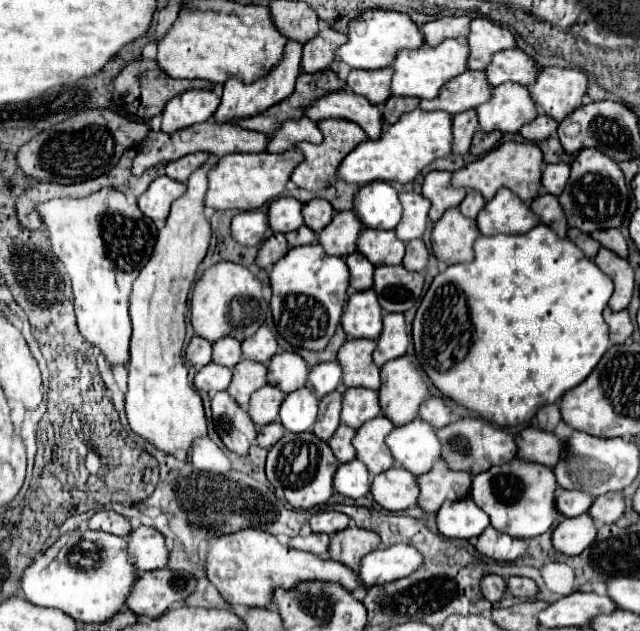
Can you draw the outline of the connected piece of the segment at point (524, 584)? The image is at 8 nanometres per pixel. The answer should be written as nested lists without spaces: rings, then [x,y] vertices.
[[[510,577],[508,579],[508,591],[514,597],[526,597],[526,599],[536,599],[536,595],[540,593],[536,581],[532,581],[528,577]]]

